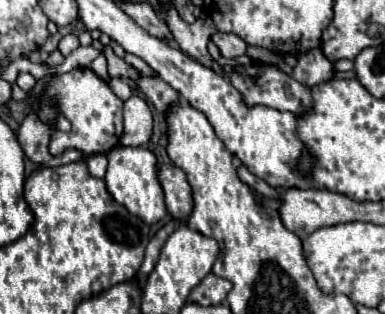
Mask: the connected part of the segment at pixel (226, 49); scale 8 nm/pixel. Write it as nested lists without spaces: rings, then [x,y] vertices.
[[[215,32],[215,34],[211,36],[211,40],[215,42],[215,46],[221,50],[221,54],[223,54],[225,58],[237,58],[237,56],[245,54],[245,48],[247,48],[247,44],[245,44],[239,36],[235,36],[235,34]]]

